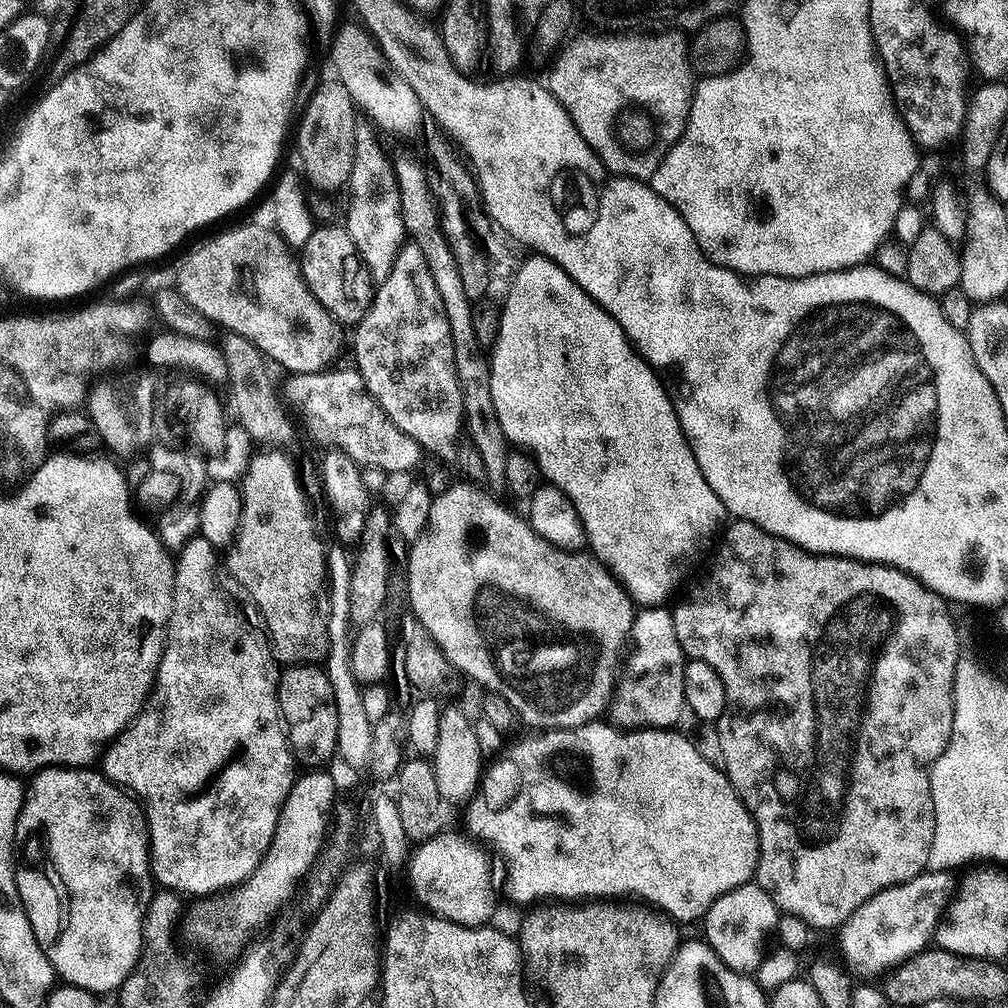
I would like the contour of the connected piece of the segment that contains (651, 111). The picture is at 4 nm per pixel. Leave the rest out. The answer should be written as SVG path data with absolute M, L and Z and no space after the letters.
M664 30L668 32L632 32L629 36L576 36L572 41L565 43L555 53L551 61L552 73L546 79L546 87L549 92L558 98L558 102L569 112L574 126L586 138L586 142L594 150L594 154L608 169L609 173L630 176L630 170L642 170L653 168L658 170L660 165L656 158L663 158L666 153L680 141L680 135L684 133L684 127L688 121L688 106L692 102L694 91L694 69L690 59L690 44L687 39L683 40L681 33L676 30Z

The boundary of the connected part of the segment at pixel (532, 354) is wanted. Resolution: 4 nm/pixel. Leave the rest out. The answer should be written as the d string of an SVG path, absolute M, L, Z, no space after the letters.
M539 254L529 255L529 260L516 272L512 285L508 288L508 297L502 303L500 313L501 326L496 343L490 348L490 398L494 398L494 414L498 414L498 422L502 422L502 430L513 445L523 446L534 457L540 468L541 477L547 483L561 488L570 498L580 515L584 527L587 547L593 556L601 561L612 572L618 583L628 592L632 600L640 606L660 606L664 599L680 584L680 579L696 564L696 559L708 548L708 543L717 539L718 533L725 527L726 513L718 494L710 490L710 482L702 478L702 470L698 470L698 462L690 450L688 440L684 436L682 426L678 422L678 414L672 405L672 397L655 368L649 366L641 358L639 352L632 347L628 336L614 322L614 318L605 308L566 270L562 270L552 260Z

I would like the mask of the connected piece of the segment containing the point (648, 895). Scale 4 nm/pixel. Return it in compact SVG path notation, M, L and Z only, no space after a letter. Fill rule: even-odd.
M590 722L585 733L577 732L576 728L558 728L529 735L532 744L525 744L522 738L517 739L520 748L516 746L516 752L511 752L505 747L503 752L507 754L508 760L500 756L496 760L499 768L493 763L487 765L492 772L492 780L481 779L479 783L479 787L484 789L484 800L486 794L496 794L498 806L494 808L500 812L500 818L504 818L504 812L512 812L512 818L524 822L526 830L522 832L526 832L526 836L532 838L532 842L526 844L532 846L532 862L540 864L540 893L544 898L557 898L562 902L580 902L585 898L618 898L622 892L634 892L638 895L635 897L655 906L677 922L696 919L699 921L706 916L708 908L716 899L722 898L736 887L742 887L755 877L760 843L756 824L748 812L748 807L738 798L734 786L723 771L717 765L715 768L682 733L676 731L680 730L674 728L619 730L608 722ZM572 774L579 779L577 788L573 789L565 783L566 776Z

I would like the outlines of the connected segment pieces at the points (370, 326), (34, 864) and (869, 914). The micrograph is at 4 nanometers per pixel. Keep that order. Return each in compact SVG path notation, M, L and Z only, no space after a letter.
M408 242L401 245L390 274L377 285L367 314L355 325L353 332L355 367L377 404L421 449L438 456L443 463L452 463L458 452L457 440L462 434L464 419L461 387L458 386L457 367L454 366L453 338L442 298L426 258L416 244Z
M88 766L41 768L29 779L32 781L27 781L24 805L16 823L14 863L16 866L16 889L20 895L22 906L26 910L26 918L30 918L34 938L38 938L38 946L42 946L42 950L46 954L50 966L56 971L57 977L65 984L73 984L87 992L103 994L103 992L115 993L120 989L126 977L140 961L140 953L144 946L144 916L148 912L148 904L154 895L154 877L150 867L148 821L143 807L121 785L113 784L103 771L91 772L92 770Z
M925 870L910 882L884 888L862 902L838 929L843 963L857 977L872 978L868 976L887 973L911 956L925 951L933 943L936 926L941 923L946 905L953 895L954 880L952 884L950 877L948 872Z

